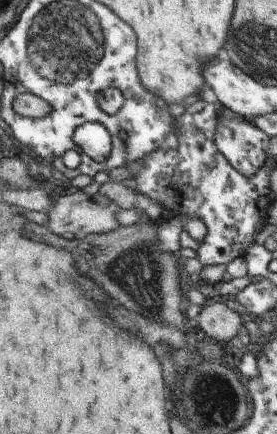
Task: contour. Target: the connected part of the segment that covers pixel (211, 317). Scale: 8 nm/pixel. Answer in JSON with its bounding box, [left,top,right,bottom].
[199,299,244,345]

